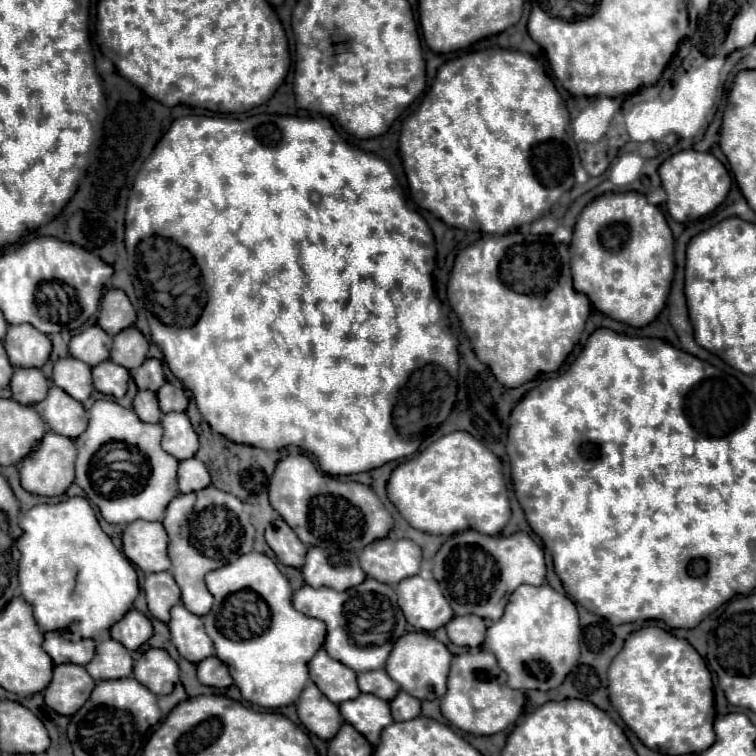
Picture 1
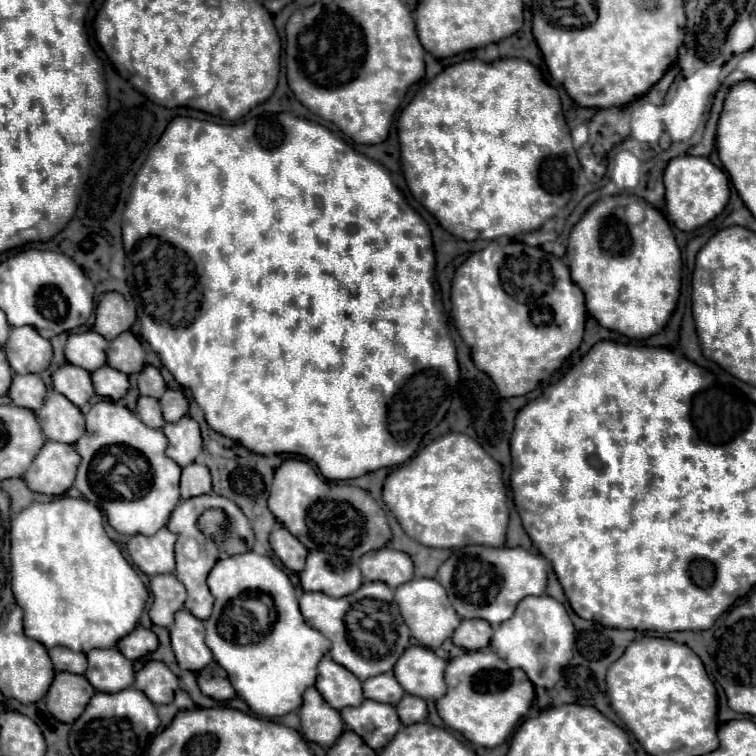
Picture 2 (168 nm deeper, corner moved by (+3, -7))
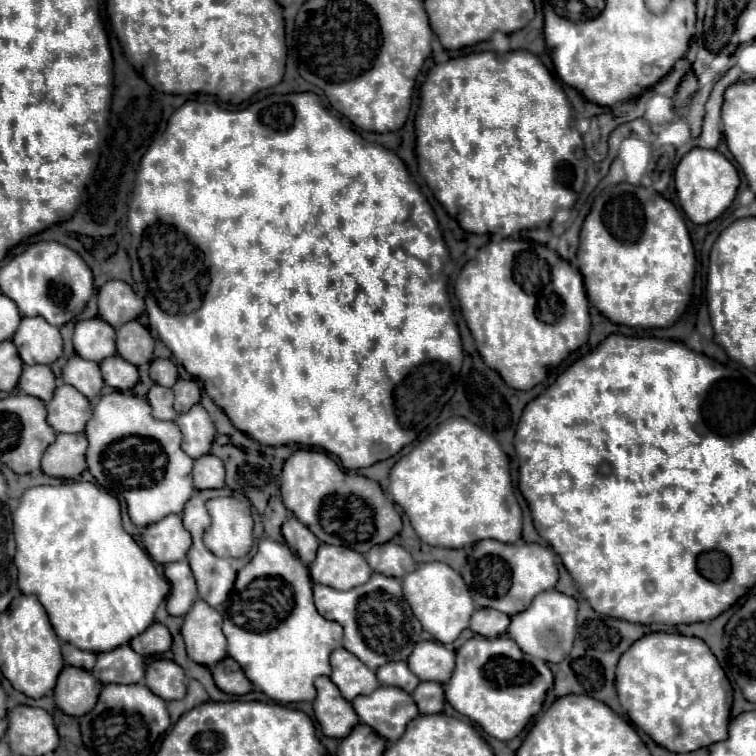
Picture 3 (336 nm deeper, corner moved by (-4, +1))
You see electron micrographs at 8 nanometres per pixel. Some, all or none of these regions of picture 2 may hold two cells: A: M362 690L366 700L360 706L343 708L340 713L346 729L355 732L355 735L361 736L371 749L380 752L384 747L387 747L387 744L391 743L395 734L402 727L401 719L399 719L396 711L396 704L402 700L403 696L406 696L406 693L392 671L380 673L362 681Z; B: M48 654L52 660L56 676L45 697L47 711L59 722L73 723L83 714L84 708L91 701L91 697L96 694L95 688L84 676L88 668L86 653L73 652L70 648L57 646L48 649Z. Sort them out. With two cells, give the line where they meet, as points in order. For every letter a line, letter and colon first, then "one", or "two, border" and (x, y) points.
A: two, border (366, 699), (383, 701), (395, 706)
B: two, border (56, 673), (68, 671), (83, 675)

